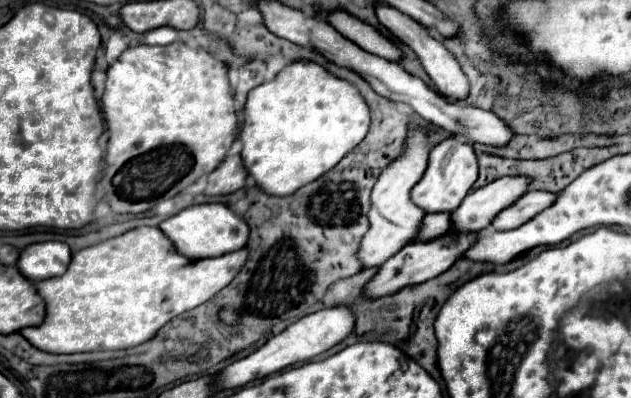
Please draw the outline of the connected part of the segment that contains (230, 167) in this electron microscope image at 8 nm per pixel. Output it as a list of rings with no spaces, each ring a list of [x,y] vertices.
[[[238,154],[226,156],[222,164],[208,174],[206,196],[226,196],[240,190],[246,184],[246,170]]]

